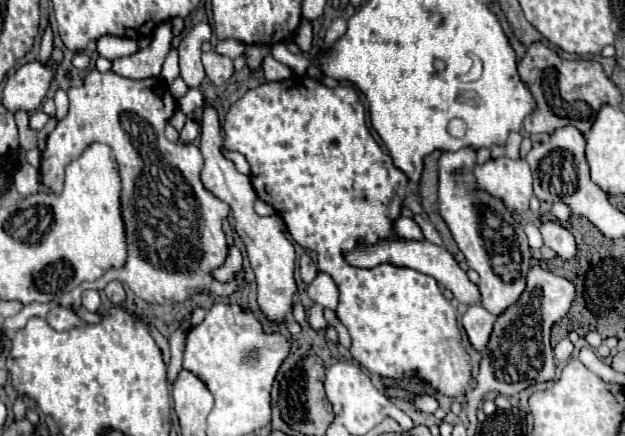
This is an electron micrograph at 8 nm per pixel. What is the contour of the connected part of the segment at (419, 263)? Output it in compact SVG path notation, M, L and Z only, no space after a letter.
M394 238L394 240L380 240L376 244L364 244L364 242L358 242L358 246L344 254L344 260L350 264L350 266L356 266L356 268L374 268L378 264L394 264L394 266L402 266L402 268L412 268L412 270L418 270L422 274L428 274L432 276L442 288L448 288L462 304L480 304L480 292L478 292L478 286L472 284L466 276L466 272L458 266L458 262L454 260L454 256L444 248L444 246L436 246L428 240L404 240L404 238Z

